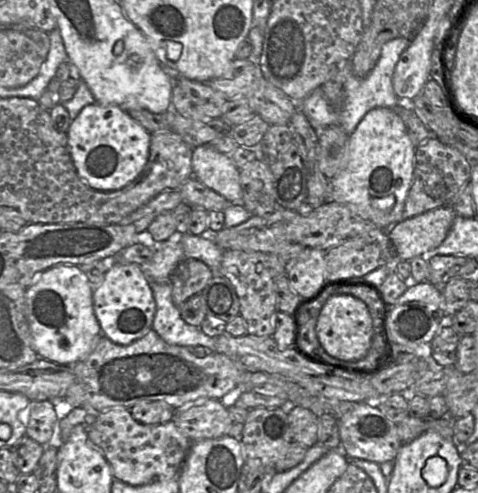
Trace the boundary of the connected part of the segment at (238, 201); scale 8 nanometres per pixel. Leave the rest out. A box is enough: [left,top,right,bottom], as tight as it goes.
[193,144,243,206]

